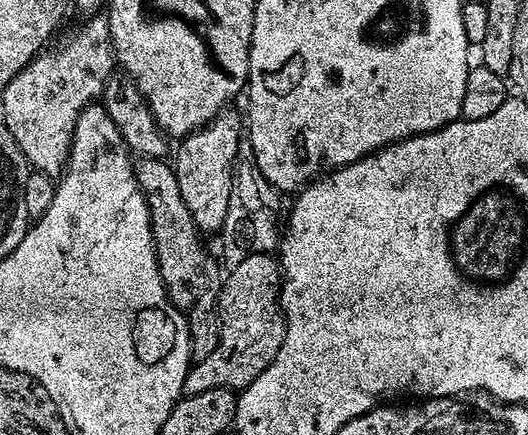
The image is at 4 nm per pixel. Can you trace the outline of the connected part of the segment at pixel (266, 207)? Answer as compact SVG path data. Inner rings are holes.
M243 139L233 163L230 200L227 203L227 215L219 232L221 238L221 261L229 269L239 265L244 259L255 253L268 254L279 243L279 223L275 217L279 209L280 194L264 182L253 157L253 147Z

